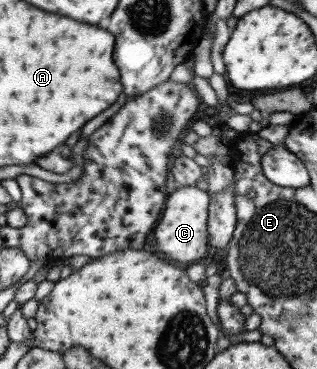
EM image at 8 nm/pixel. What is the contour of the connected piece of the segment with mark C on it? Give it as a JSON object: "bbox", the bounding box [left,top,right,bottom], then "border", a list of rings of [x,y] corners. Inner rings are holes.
{"bbox":[152,186,208,267],"border":[[[195,186],[177,187],[172,193],[167,194],[162,213],[152,228],[158,252],[167,254],[171,262],[179,266],[186,267],[198,262],[208,247],[207,207],[208,191],[197,189]]]}

